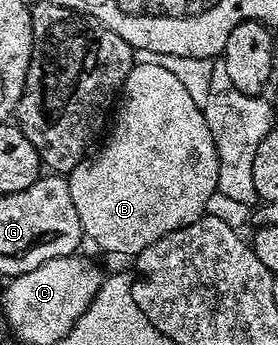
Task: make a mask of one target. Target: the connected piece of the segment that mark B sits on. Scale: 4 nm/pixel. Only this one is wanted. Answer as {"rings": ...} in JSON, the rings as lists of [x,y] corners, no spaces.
{"rings":[[[155,60],[138,61],[130,68],[116,114],[117,123],[113,131],[112,126],[108,131],[105,147],[97,155],[86,157],[67,177],[84,237],[109,254],[136,256],[163,236],[203,217],[210,209],[209,201],[218,193],[220,160],[203,110],[196,106],[182,81]]]}

